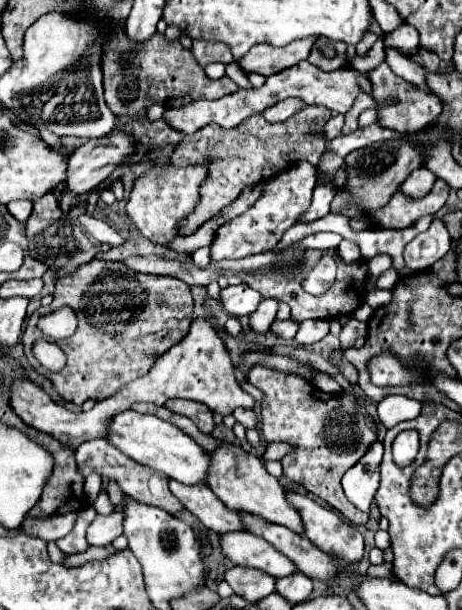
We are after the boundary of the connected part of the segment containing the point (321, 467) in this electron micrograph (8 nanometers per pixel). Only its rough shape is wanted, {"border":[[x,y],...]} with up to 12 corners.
{"border":[[254,367],[284,475],[350,523],[340,479],[378,429],[350,393]]}

